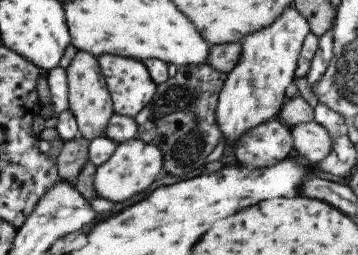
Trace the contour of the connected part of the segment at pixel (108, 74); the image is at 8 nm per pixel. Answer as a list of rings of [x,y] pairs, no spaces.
[[[102,54],[95,57],[115,114],[133,118],[151,100],[156,84],[142,61]]]

